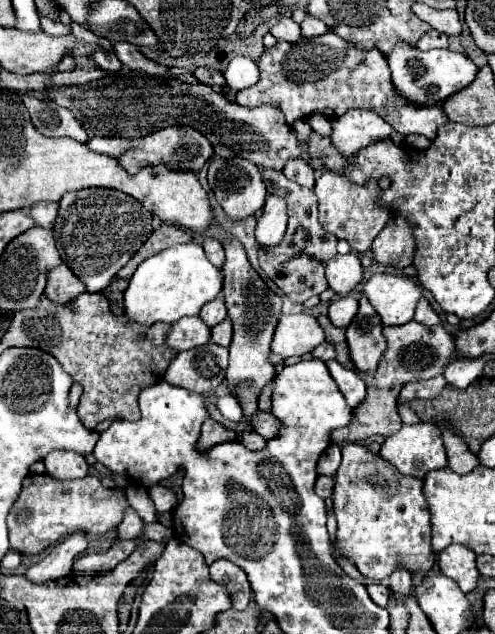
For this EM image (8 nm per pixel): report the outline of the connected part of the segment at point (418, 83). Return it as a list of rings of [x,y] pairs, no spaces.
[[[399,40],[393,46],[393,52],[387,54],[387,62],[397,94],[409,104],[423,108],[441,106],[451,94],[469,86],[477,74],[477,66],[465,54],[453,50],[419,50],[417,46],[405,44],[403,40]]]

